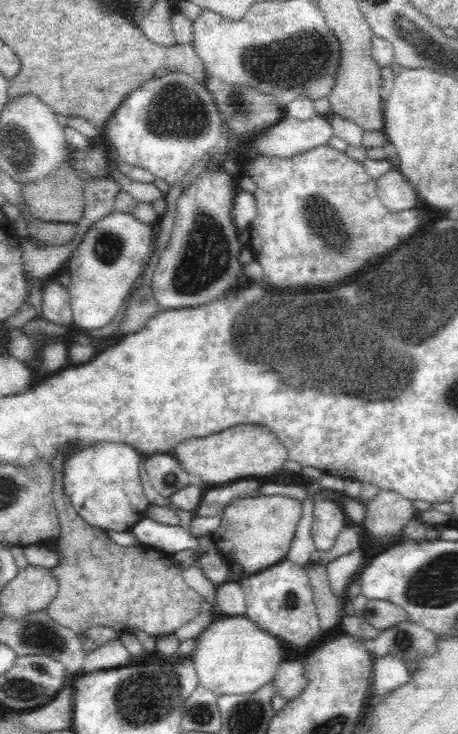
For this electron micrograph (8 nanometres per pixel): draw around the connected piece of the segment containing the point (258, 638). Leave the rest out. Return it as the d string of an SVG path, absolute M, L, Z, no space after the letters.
M228 616L212 621L196 638L197 643L190 657L193 660L199 684L204 688L221 694L248 695L256 692L262 686L268 684L276 674L278 665L282 663L282 644L268 631L262 630L244 616Z

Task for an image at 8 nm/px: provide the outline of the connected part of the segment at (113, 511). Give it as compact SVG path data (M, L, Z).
M94 442L84 448L76 448L65 460L63 472L63 491L69 498L73 509L90 526L96 526L104 530L122 532L128 530L135 522L146 517L145 510L149 502L142 491L140 479L140 453L130 445L122 442Z

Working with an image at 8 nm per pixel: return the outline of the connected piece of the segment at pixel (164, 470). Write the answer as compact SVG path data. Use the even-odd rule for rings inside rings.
M156 452L145 456L144 468L154 490L169 498L180 487L190 485L190 475L171 452Z

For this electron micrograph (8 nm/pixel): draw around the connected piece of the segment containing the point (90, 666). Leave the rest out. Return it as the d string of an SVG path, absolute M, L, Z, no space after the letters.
M116 638L116 640L98 646L96 650L87 652L84 656L82 668L84 672L113 669L128 665L130 658L131 654L120 643L120 639Z

